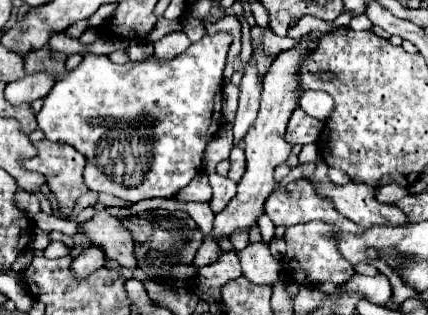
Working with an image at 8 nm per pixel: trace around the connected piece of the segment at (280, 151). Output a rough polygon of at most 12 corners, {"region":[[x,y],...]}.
{"region":[[317,38],[281,52],[265,74],[245,136],[239,192],[215,216],[195,266],[215,262],[219,236],[253,226],[285,162],[299,60]]}

